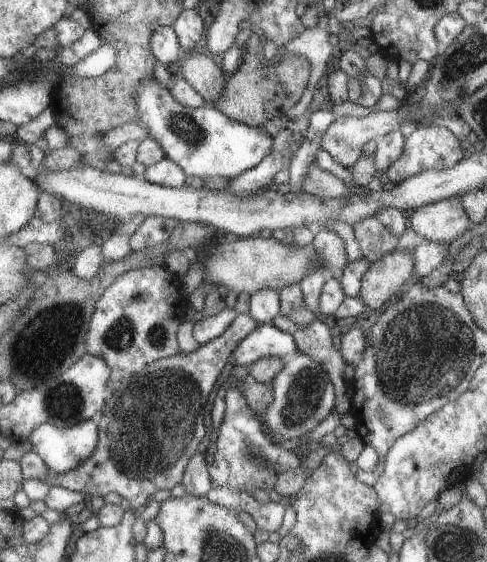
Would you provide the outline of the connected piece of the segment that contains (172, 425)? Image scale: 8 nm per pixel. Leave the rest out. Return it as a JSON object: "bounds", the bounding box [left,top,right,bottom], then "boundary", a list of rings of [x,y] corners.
{"bounds":[22,313,260,511],"boundary":[[[250,313],[241,314],[231,327],[212,342],[201,345],[193,353],[181,352],[145,367],[136,374],[127,374],[118,383],[118,388],[108,401],[103,411],[103,421],[100,425],[100,445],[96,454],[88,459],[81,467],[69,472],[54,472],[48,463],[43,461],[43,456],[37,451],[25,454],[22,460],[24,479],[42,479],[57,487],[72,489],[73,491],[84,491],[85,495],[91,495],[102,501],[105,495],[121,495],[128,499],[133,509],[141,511],[149,499],[161,491],[161,489],[173,489],[179,483],[183,483],[189,464],[199,452],[201,443],[207,437],[205,431],[205,409],[211,401],[211,393],[215,391],[215,385],[219,377],[223,375],[229,361],[233,361],[235,350],[249,337],[260,325]]]}

